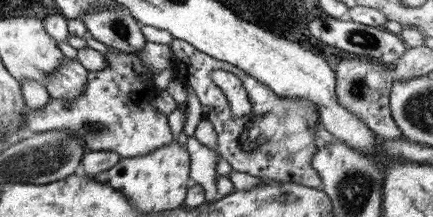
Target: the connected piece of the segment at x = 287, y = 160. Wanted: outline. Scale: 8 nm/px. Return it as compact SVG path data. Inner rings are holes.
M173 38L168 44L172 64L179 78L186 82L197 96L202 110L202 118L209 120L217 135L217 152L235 172L245 172L263 180L290 182L309 188L319 188L320 178L310 165L319 139L315 136L319 123L317 111L306 100L291 100L277 96L265 84L261 84L240 68L228 62L221 62L204 52L199 52L188 42ZM214 70L224 70L234 74L243 85L251 103L249 114L233 118L223 91L213 84L210 74Z

